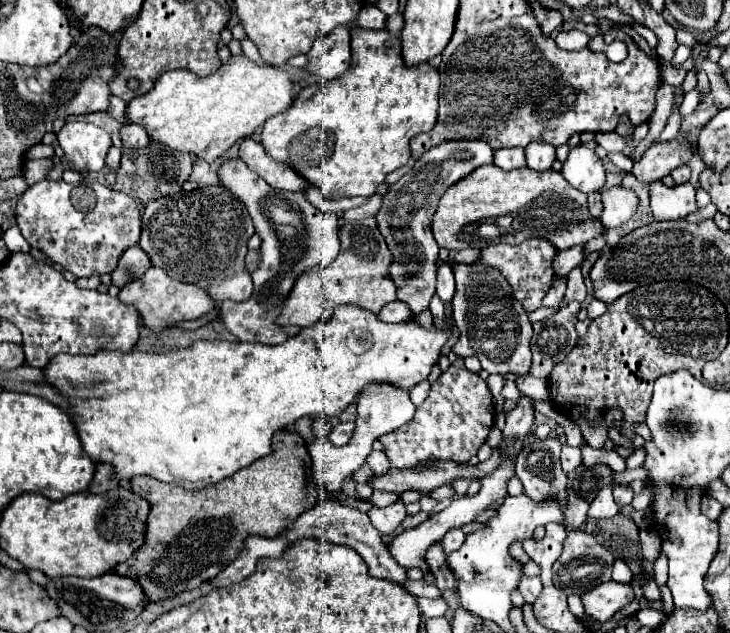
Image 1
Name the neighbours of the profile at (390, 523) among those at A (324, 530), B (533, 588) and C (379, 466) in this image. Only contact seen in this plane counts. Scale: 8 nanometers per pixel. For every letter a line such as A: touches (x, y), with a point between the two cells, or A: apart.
A: touches (374, 526)
B: apart
C: apart

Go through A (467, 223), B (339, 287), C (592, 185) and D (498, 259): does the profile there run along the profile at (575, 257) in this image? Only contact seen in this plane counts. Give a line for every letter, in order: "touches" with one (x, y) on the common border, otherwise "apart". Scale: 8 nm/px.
A: touches (572, 245)
B: apart
C: apart
D: touches (553, 265)

